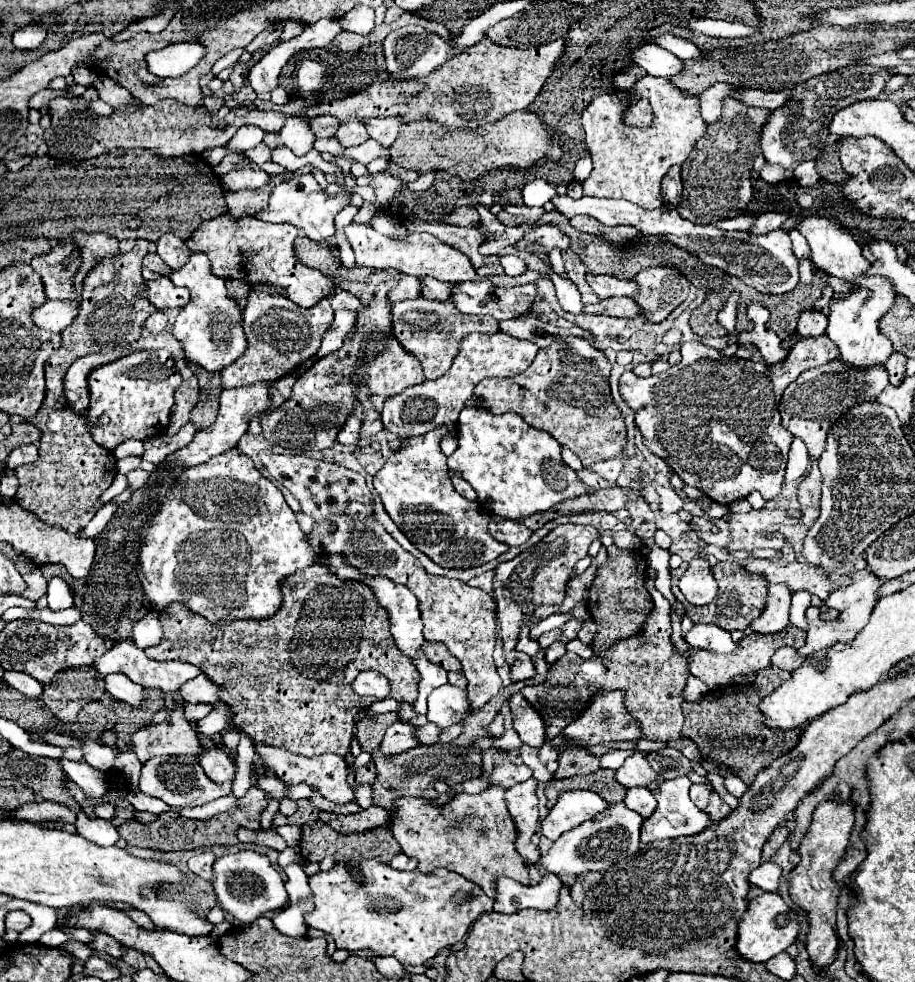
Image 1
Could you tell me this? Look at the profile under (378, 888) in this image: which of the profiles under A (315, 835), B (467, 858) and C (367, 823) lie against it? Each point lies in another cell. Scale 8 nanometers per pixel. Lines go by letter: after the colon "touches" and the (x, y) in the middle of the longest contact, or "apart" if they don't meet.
A: touches (372, 859)
B: touches (458, 874)
C: apart

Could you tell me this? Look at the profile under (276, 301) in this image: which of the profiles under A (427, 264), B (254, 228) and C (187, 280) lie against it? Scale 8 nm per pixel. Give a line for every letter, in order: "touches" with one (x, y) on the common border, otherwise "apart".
A: apart
B: touches (303, 306)
C: touches (246, 342)

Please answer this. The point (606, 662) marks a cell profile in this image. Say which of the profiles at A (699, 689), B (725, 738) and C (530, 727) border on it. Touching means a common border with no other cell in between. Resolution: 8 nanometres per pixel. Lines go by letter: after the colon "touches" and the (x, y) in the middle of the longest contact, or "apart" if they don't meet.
A: touches (684, 687)
B: touches (683, 719)
C: touches (538, 712)

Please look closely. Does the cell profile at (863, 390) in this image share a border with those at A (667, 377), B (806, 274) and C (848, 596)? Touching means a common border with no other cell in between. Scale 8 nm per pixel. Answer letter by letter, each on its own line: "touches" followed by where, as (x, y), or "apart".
A: touches (786, 388)
B: apart
C: apart

